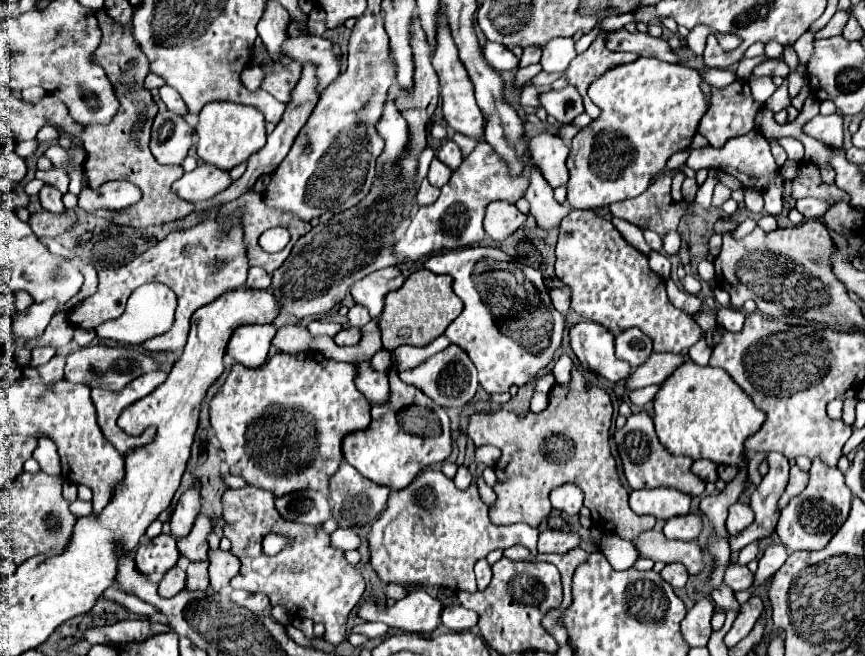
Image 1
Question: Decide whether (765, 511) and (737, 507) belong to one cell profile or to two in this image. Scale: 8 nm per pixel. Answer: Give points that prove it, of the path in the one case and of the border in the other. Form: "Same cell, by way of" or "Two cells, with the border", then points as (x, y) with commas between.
Two cells, with the border (729, 535), (735, 536), (739, 534), (744, 528), (748, 528), (754, 522), (755, 514), (749, 504)

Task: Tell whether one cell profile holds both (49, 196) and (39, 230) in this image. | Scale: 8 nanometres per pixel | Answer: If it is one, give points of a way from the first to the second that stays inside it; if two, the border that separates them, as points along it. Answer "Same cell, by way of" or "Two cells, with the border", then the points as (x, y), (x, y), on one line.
Two cells, with the border (43, 207), (46, 210), (49, 210), (50, 212), (53, 212), (57, 215), (62, 215), (64, 214), (64, 212), (67, 211)

